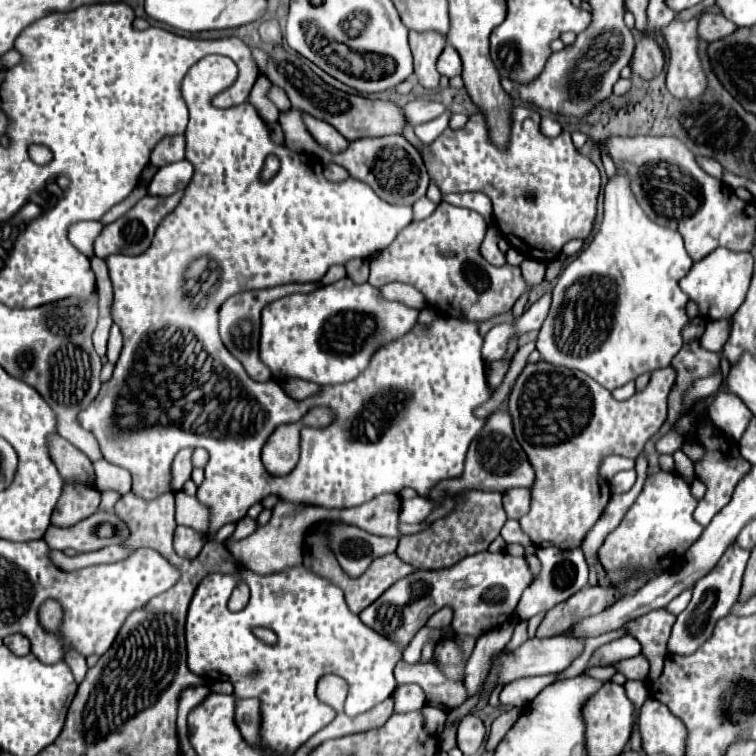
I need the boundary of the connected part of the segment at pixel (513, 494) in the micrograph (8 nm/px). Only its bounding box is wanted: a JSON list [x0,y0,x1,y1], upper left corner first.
[430,408,534,518]

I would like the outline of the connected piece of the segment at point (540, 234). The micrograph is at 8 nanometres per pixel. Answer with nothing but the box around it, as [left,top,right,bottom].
[420,107,600,262]

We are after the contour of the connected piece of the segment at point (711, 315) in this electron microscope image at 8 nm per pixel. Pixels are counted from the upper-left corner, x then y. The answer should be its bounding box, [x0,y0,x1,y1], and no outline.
[680,248,754,320]

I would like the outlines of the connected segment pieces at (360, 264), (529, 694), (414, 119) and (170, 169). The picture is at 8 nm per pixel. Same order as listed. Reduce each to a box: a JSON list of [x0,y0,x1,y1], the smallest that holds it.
[[344,258,370,282],[500,674,556,708],[402,100,446,126],[148,160,194,196]]

